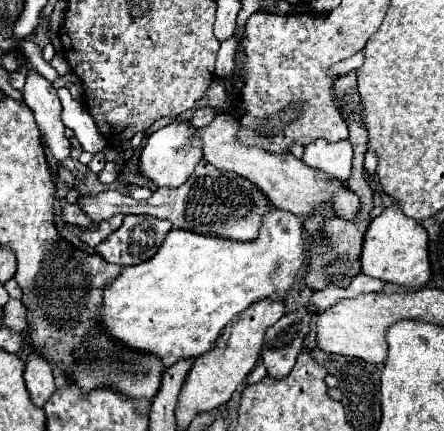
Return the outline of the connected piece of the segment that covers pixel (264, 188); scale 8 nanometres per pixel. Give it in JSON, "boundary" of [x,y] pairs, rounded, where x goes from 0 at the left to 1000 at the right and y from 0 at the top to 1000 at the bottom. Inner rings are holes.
{"boundary":[[[493,265],[475,283],[475,292],[466,292],[466,297],[457,297],[448,306],[453,306],[453,325],[457,325],[457,362],[462,362],[466,376],[475,376],[480,385],[489,385],[498,394],[529,399],[529,404],[565,418],[570,427],[579,427],[588,436],[588,445],[624,483],[651,487],[651,492],[660,492],[669,501],[682,501],[682,497],[700,497],[727,469],[745,469],[759,501],[791,506],[791,510],[804,501],[809,459],[795,445],[786,445],[773,432],[768,418],[718,408],[709,394],[700,394],[696,385],[687,385],[655,353],[601,357],[597,348],[547,339],[534,325],[534,306],[538,306],[538,278],[534,274],[525,274],[516,265]]]}

